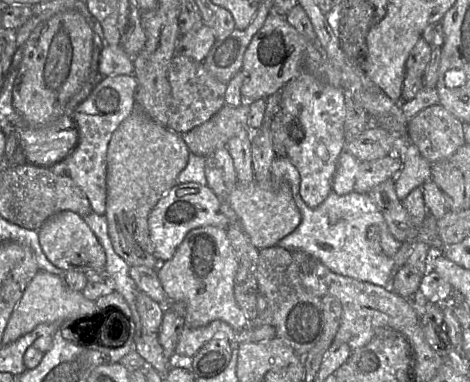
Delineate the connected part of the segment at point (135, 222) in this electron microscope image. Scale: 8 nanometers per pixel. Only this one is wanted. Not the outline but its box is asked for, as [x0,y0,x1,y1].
[106,108,190,271]

